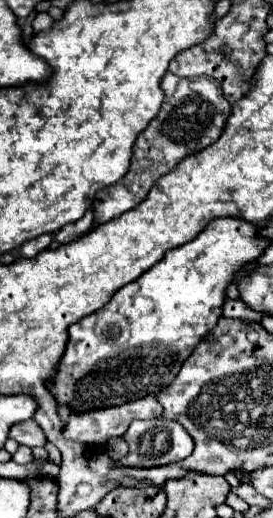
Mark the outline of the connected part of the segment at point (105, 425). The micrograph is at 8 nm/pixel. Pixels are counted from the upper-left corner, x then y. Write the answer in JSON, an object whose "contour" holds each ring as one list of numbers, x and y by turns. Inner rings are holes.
{"contour":[[155,397,139,399,137,403,123,403,117,407,105,407,97,411,73,413,63,431,65,439,83,445,105,447,113,437,123,437,131,421,161,417,163,407]]}

